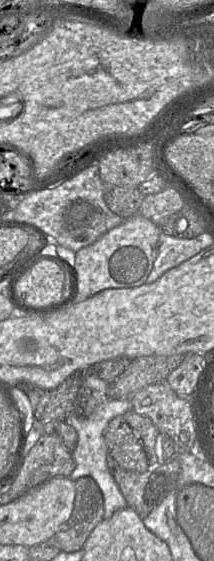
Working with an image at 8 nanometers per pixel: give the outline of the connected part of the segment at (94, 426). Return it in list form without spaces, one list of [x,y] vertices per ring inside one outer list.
[[[111,398],[109,399],[103,406],[99,407],[95,412],[93,412],[90,416],[82,416],[75,413],[75,406],[74,412],[71,413],[65,421],[67,421],[70,425],[74,427],[78,435],[78,441],[75,449],[72,451],[73,459],[75,461],[75,468],[71,475],[69,476],[71,480],[74,482],[82,477],[82,476],[89,476],[92,478],[96,486],[100,489],[103,502],[104,502],[104,519],[110,518],[116,511],[127,507],[127,502],[121,493],[117,483],[115,482],[113,476],[109,472],[107,466],[107,455],[108,455],[108,448],[105,441],[105,429],[107,428],[108,423],[116,416],[126,413],[127,411],[132,411],[132,403],[130,399],[117,399]]]

